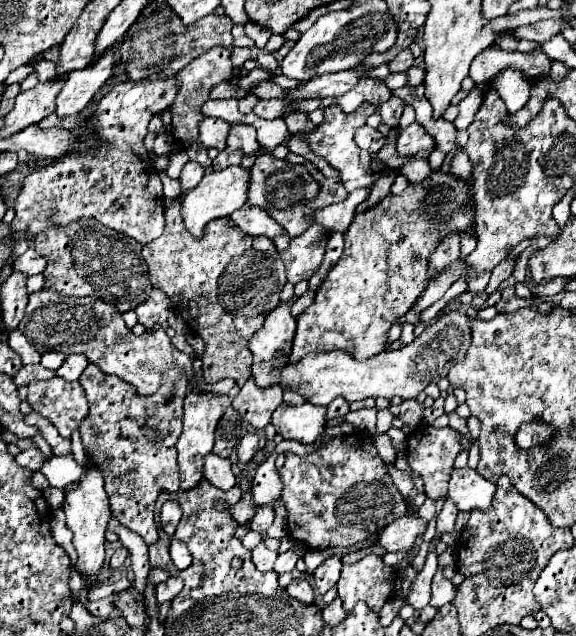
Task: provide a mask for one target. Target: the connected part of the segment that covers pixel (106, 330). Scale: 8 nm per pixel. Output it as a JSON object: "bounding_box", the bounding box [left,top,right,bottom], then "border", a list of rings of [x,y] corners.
{"bounding_box":[18,290,192,394],"border":[[[38,290],[30,294],[26,314],[18,328],[40,354],[48,350],[84,354],[88,362],[98,364],[102,372],[136,386],[138,394],[152,394],[152,390],[158,388],[160,374],[172,366],[180,366],[192,380],[192,356],[176,350],[164,330],[134,336],[126,328],[118,308],[100,298],[64,298],[48,290]]]}

